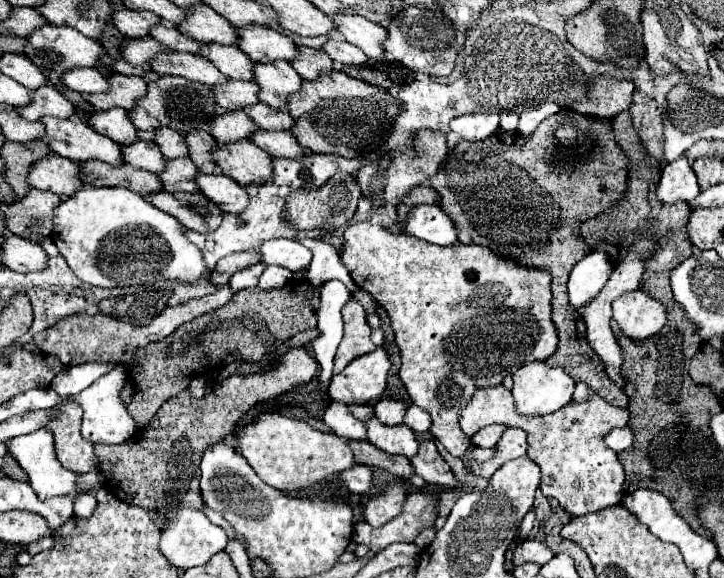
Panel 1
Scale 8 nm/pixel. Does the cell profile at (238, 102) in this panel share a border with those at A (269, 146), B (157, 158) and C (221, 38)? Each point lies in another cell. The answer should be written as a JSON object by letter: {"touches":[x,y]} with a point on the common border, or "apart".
{"A":"apart","B":"apart","C":"apart"}

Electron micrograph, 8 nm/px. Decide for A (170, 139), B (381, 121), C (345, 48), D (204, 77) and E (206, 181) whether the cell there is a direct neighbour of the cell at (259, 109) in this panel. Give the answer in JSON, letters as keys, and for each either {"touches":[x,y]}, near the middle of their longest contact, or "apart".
{"A":"apart","B":{"touches":[293,118]},"C":"apart","D":"apart","E":"apart"}

